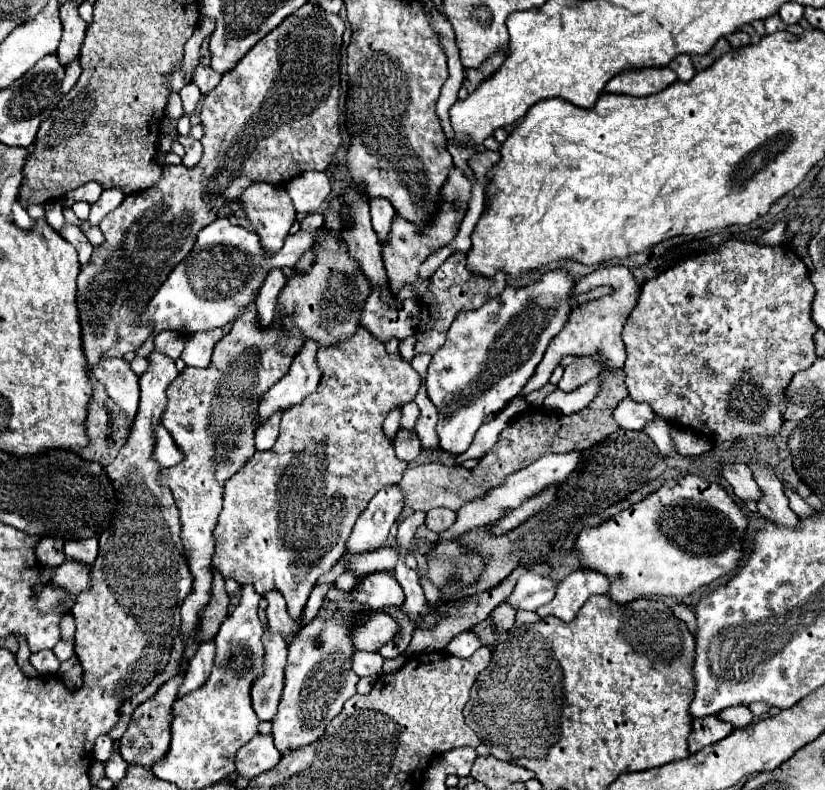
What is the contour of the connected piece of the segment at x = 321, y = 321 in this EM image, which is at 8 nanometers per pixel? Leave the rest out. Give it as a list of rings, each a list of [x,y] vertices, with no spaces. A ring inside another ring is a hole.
[[[327,230],[327,236],[321,236],[319,244],[315,244],[315,252],[307,252],[295,266],[295,274],[287,278],[277,300],[273,324],[279,326],[283,320],[293,318],[293,326],[305,340],[315,340],[319,348],[327,348],[327,344],[339,344],[339,340],[347,340],[357,332],[361,310],[369,294],[371,284],[359,268],[359,262],[349,258],[345,240],[341,234]]]

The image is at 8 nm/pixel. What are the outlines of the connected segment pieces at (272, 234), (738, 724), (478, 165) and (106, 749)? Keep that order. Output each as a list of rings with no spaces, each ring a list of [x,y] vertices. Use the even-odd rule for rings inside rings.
[[[255,182],[243,192],[241,204],[247,218],[253,222],[263,248],[277,252],[297,218],[297,210],[285,188]]]
[[[745,704],[723,708],[717,716],[719,716],[721,720],[727,720],[729,724],[733,724],[735,728],[743,728],[743,726],[747,726],[747,724],[753,722],[753,714],[751,714],[749,706],[745,706]]]
[[[479,150],[479,152],[475,152],[469,160],[467,160],[467,164],[469,164],[469,168],[473,170],[473,174],[477,176],[477,180],[485,186],[485,172],[487,172],[487,168],[491,168],[491,166],[495,166],[499,162],[499,152],[491,152],[491,150]]]
[[[107,734],[99,736],[95,742],[95,758],[99,762],[107,762],[111,758],[111,748],[113,748],[113,740]]]

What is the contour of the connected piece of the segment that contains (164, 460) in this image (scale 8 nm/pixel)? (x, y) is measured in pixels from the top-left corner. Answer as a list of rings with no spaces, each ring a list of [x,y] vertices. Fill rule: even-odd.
[[[163,426],[157,428],[157,444],[155,444],[155,450],[153,450],[153,458],[163,468],[171,468],[171,466],[175,466],[183,460],[183,452],[179,452],[179,448],[175,448],[171,434]]]

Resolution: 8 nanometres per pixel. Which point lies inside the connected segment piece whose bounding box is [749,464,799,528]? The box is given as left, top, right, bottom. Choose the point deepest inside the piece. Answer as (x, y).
(774, 506)

